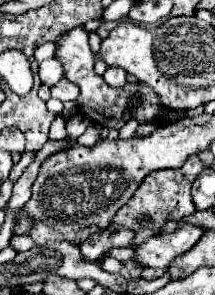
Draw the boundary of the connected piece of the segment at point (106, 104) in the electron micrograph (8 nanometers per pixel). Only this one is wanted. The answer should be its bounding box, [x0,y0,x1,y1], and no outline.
[54,26,150,128]

